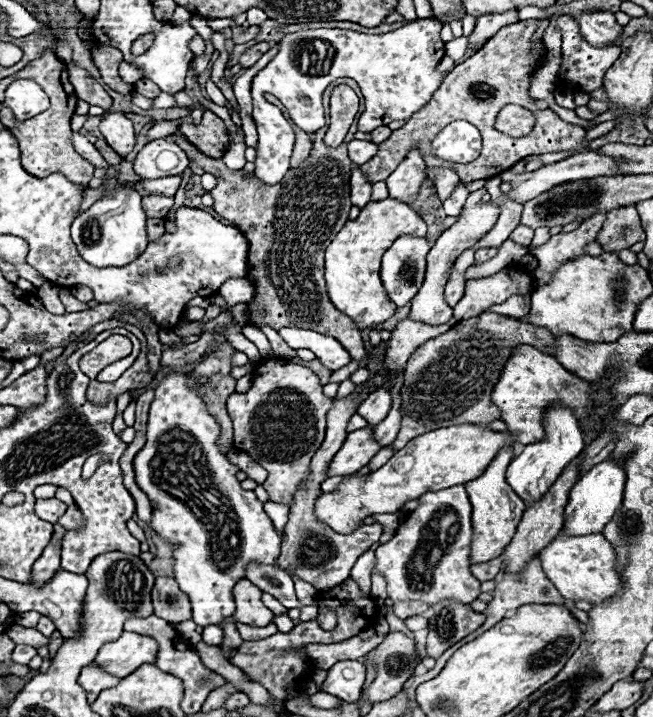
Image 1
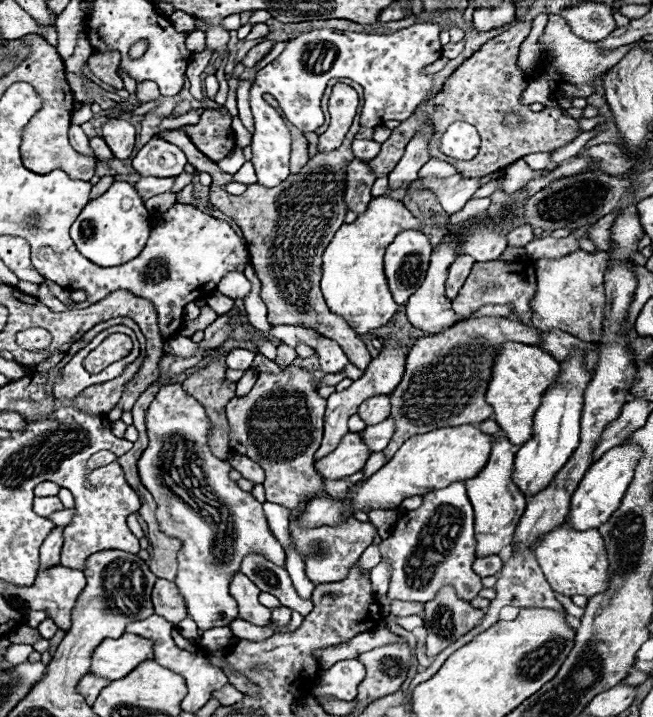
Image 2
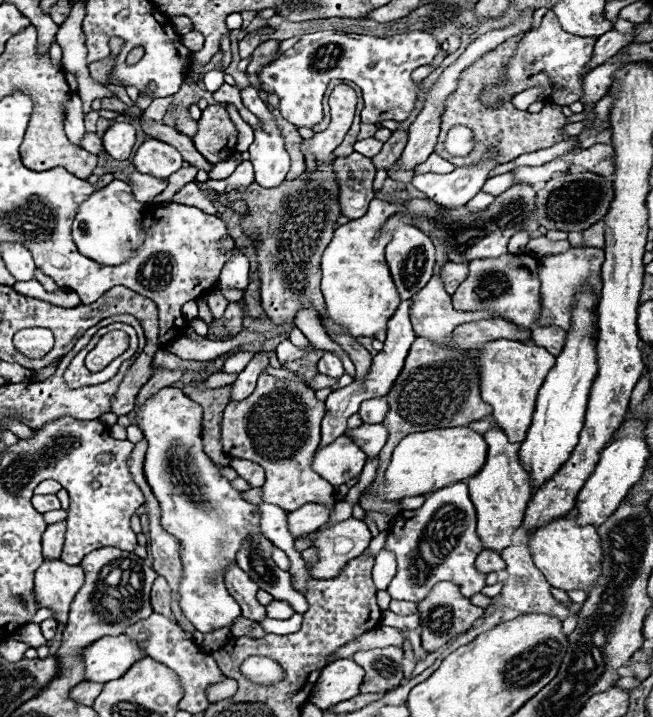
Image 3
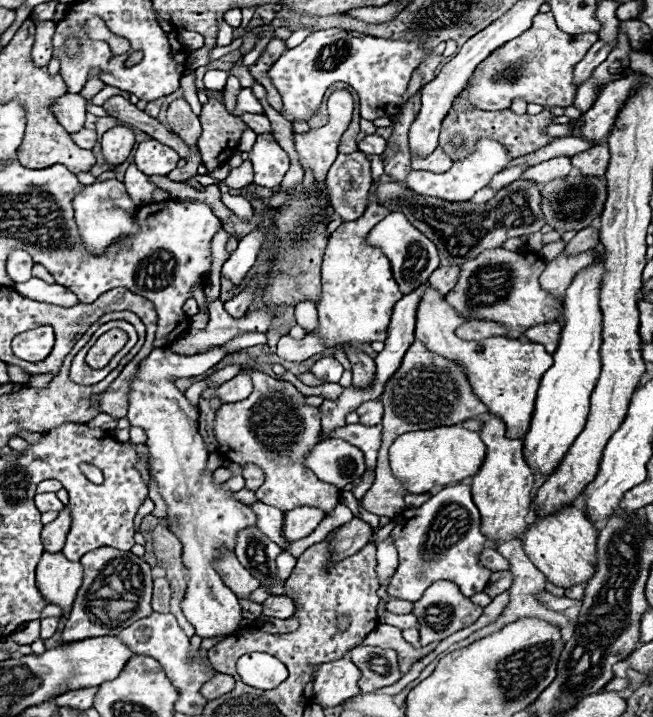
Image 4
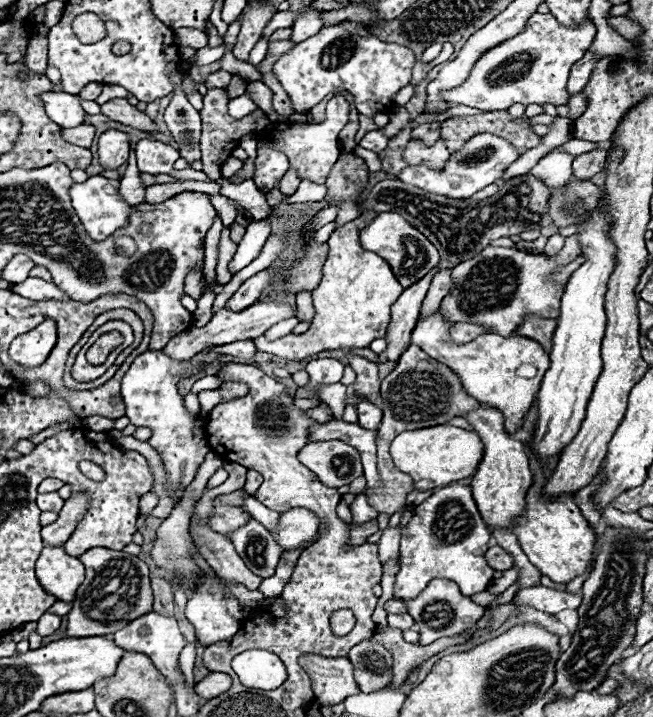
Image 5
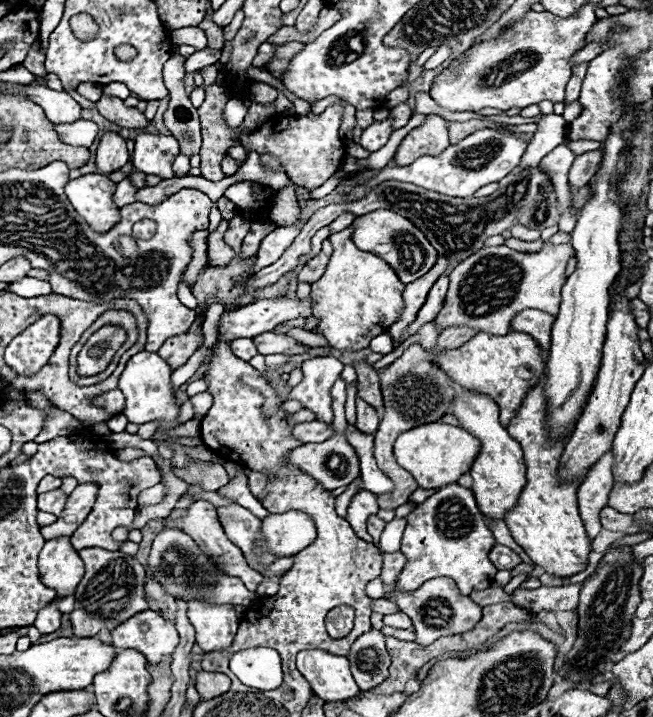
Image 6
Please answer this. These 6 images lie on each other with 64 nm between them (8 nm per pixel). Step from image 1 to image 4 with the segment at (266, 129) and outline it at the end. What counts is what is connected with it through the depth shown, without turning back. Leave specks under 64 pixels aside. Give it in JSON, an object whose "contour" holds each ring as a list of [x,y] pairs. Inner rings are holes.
{"contour":[[[242,88],[242,92],[238,94],[238,100],[236,100],[236,114],[240,116],[242,112],[256,112],[256,114],[264,114],[260,102],[256,100],[254,94],[246,94],[246,88]],[[272,132],[258,134],[250,162],[254,164],[254,184],[262,188],[278,188],[290,166],[288,154],[280,148]]]}

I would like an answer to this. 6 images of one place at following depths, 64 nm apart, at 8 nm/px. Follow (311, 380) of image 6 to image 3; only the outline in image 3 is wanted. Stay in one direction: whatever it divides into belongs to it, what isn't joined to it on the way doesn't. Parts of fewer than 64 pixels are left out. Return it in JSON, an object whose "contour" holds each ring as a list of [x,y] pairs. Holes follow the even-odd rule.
{"contour":[[[324,352],[320,362],[318,362],[318,370],[320,374],[326,374],[326,376],[334,376],[334,378],[340,378],[344,374],[344,368],[342,368],[342,360],[338,354],[334,352]]]}

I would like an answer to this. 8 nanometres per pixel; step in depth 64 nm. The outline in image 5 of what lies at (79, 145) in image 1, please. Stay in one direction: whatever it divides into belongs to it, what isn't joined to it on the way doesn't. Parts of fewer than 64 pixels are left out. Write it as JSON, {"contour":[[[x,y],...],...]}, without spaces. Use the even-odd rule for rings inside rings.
{"contour":[[[48,92],[42,94],[46,114],[58,124],[58,126],[80,126],[84,122],[84,110],[80,106],[78,96],[68,92]]]}

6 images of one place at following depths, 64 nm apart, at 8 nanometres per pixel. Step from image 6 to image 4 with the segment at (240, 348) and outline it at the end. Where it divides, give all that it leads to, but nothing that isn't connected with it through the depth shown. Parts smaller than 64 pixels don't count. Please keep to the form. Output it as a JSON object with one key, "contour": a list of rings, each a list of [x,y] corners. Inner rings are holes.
{"contour":[[[154,348],[152,354],[140,364],[140,370],[130,386],[130,426],[140,426],[148,436],[146,446],[150,452],[150,476],[158,484],[158,494],[166,502],[164,520],[170,520],[168,528],[180,538],[184,546],[182,560],[188,570],[190,582],[186,584],[184,600],[180,606],[186,620],[202,638],[214,638],[218,634],[228,636],[240,624],[242,614],[238,598],[228,586],[224,586],[212,562],[222,556],[222,548],[234,550],[234,538],[240,530],[256,524],[256,514],[254,510],[250,510],[250,506],[238,502],[232,490],[216,484],[214,476],[206,472],[208,452],[202,436],[198,434],[200,412],[174,386],[174,382],[170,382],[170,378],[202,374],[218,364],[226,354],[228,352],[224,350],[212,350],[208,354],[188,358],[178,356],[168,348]]]}

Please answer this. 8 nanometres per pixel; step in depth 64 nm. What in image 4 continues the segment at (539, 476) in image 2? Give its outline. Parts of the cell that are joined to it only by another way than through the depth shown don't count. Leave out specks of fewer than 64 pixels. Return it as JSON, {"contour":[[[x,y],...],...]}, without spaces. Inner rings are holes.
{"contour":[[[604,260],[582,270],[570,290],[566,292],[566,302],[564,302],[564,318],[566,324],[562,328],[560,336],[560,346],[552,354],[554,364],[548,368],[548,372],[542,378],[538,396],[536,396],[536,410],[532,414],[532,424],[528,434],[524,436],[524,458],[528,466],[534,466],[540,474],[550,476],[554,468],[558,468],[558,462],[566,456],[566,450],[574,444],[574,438],[582,432],[586,416],[588,416],[588,398],[596,386],[596,380],[600,376],[600,332],[602,332],[602,312],[600,312],[600,286],[602,286],[602,274],[604,274]]]}

